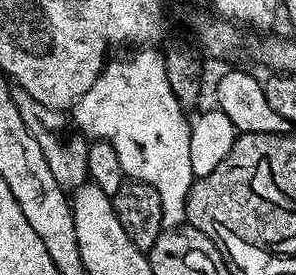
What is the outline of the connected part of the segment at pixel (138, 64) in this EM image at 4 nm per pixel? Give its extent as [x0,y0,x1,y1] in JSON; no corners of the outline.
[72,47,196,229]

